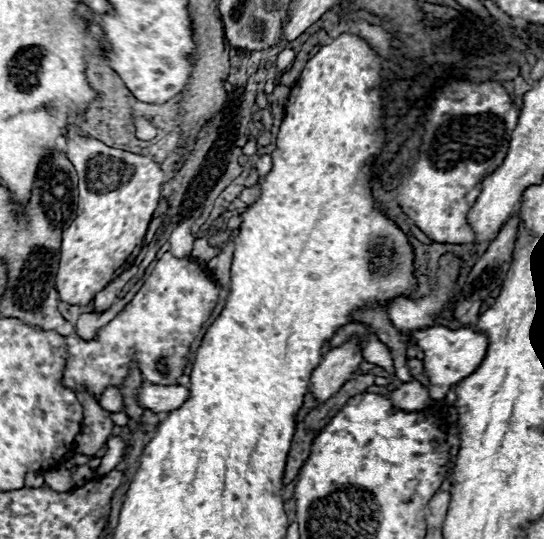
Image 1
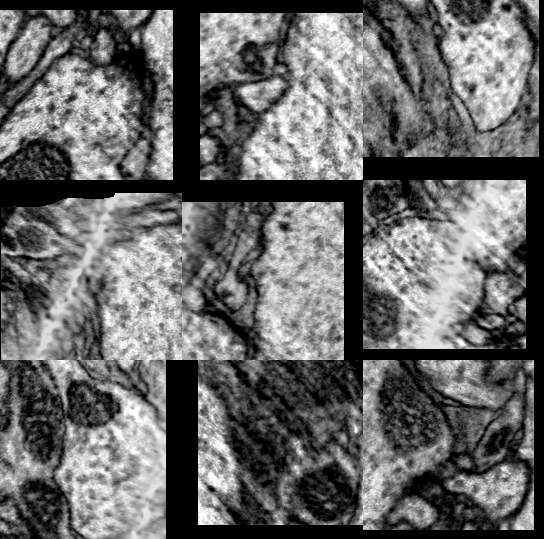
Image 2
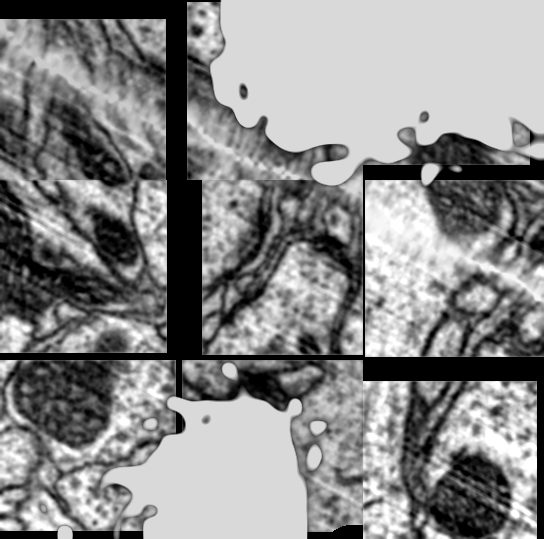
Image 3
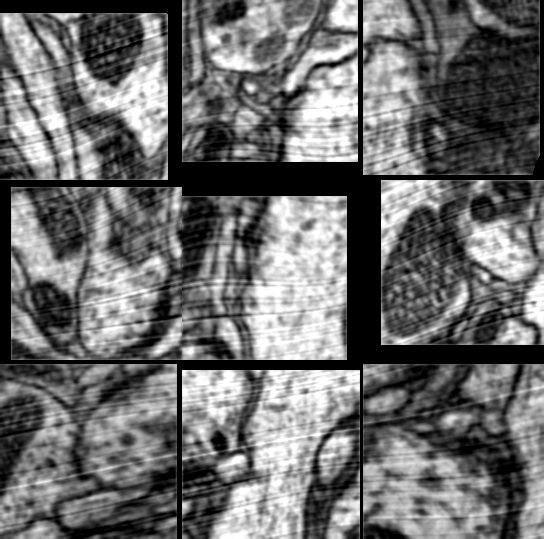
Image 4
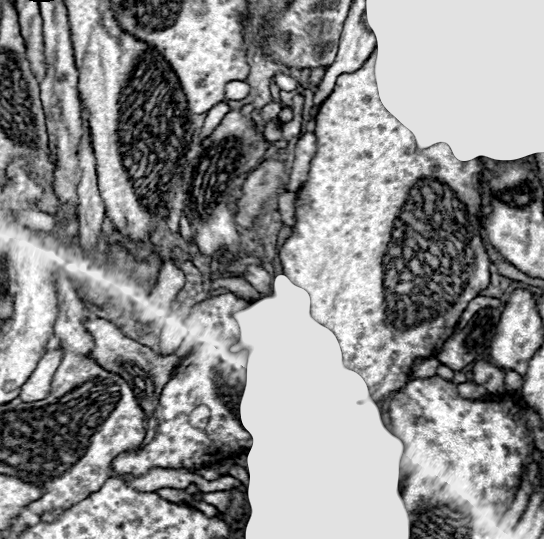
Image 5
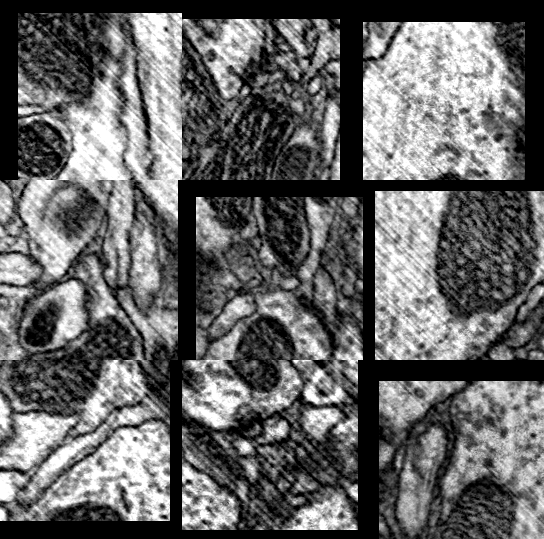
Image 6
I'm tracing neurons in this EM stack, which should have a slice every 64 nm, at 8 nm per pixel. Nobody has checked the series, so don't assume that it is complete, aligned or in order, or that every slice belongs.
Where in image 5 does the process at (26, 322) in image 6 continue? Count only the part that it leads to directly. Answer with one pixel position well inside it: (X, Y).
(37, 390)

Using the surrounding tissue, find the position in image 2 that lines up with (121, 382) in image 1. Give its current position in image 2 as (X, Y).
(209, 84)

